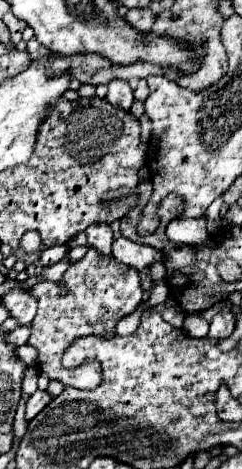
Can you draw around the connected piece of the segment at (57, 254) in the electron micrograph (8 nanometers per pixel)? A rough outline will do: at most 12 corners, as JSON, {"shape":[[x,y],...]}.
{"shape":[[66,245],[41,248],[41,264],[53,266],[67,255]]}

